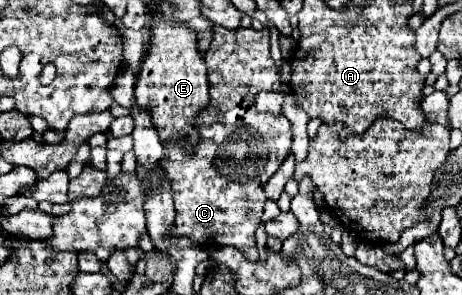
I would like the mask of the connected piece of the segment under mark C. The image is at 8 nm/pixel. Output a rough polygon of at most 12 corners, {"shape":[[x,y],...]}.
{"shape":[[213,27],[199,141],[165,141],[167,237],[259,257],[291,149],[267,29]]}

